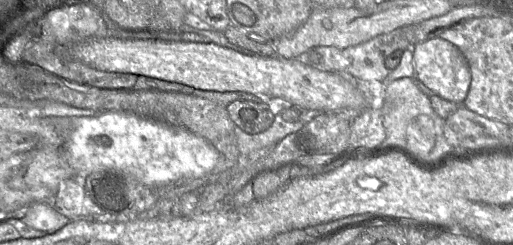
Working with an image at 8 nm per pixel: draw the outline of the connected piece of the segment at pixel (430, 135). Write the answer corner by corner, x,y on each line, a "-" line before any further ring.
413,46
403,50
399,64
394,69
388,69
388,74
382,82
386,85
382,98
382,119
386,137
378,146
403,146
424,163
436,162
457,151
444,136
445,120
434,111
430,98
417,86
414,78

